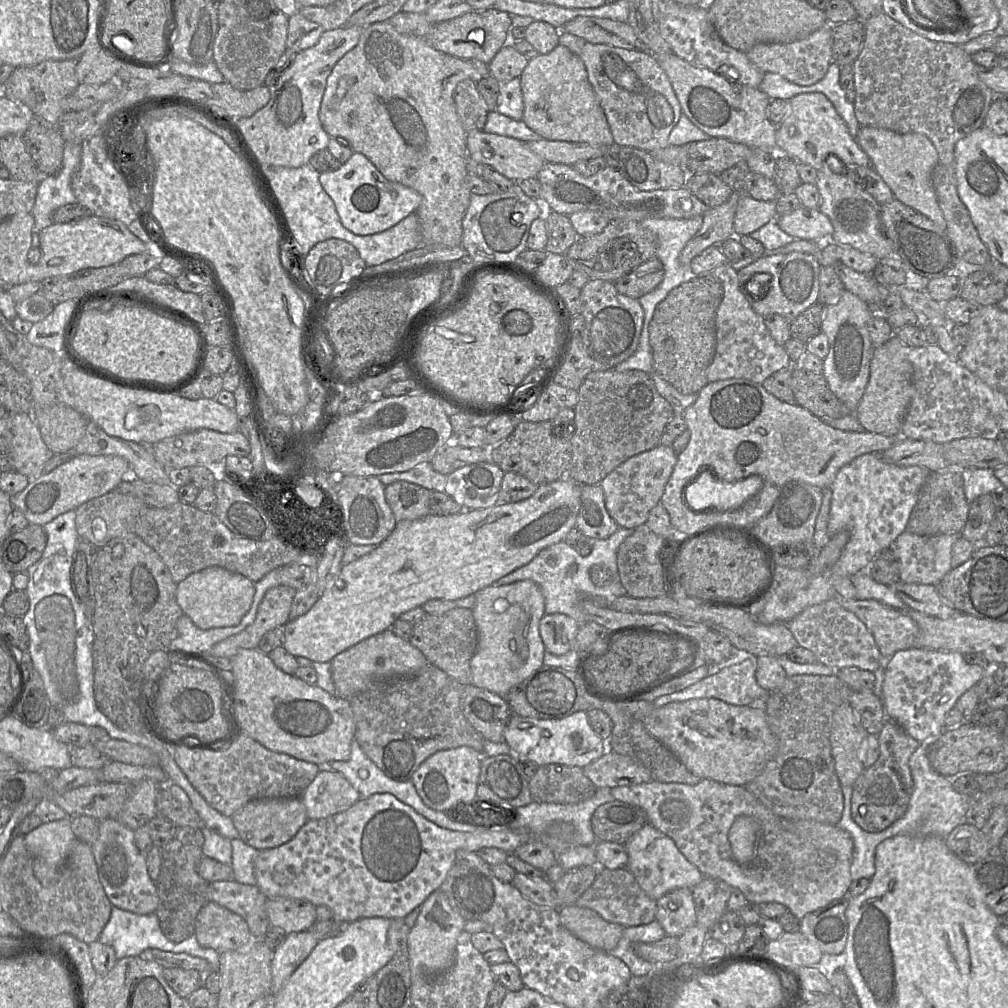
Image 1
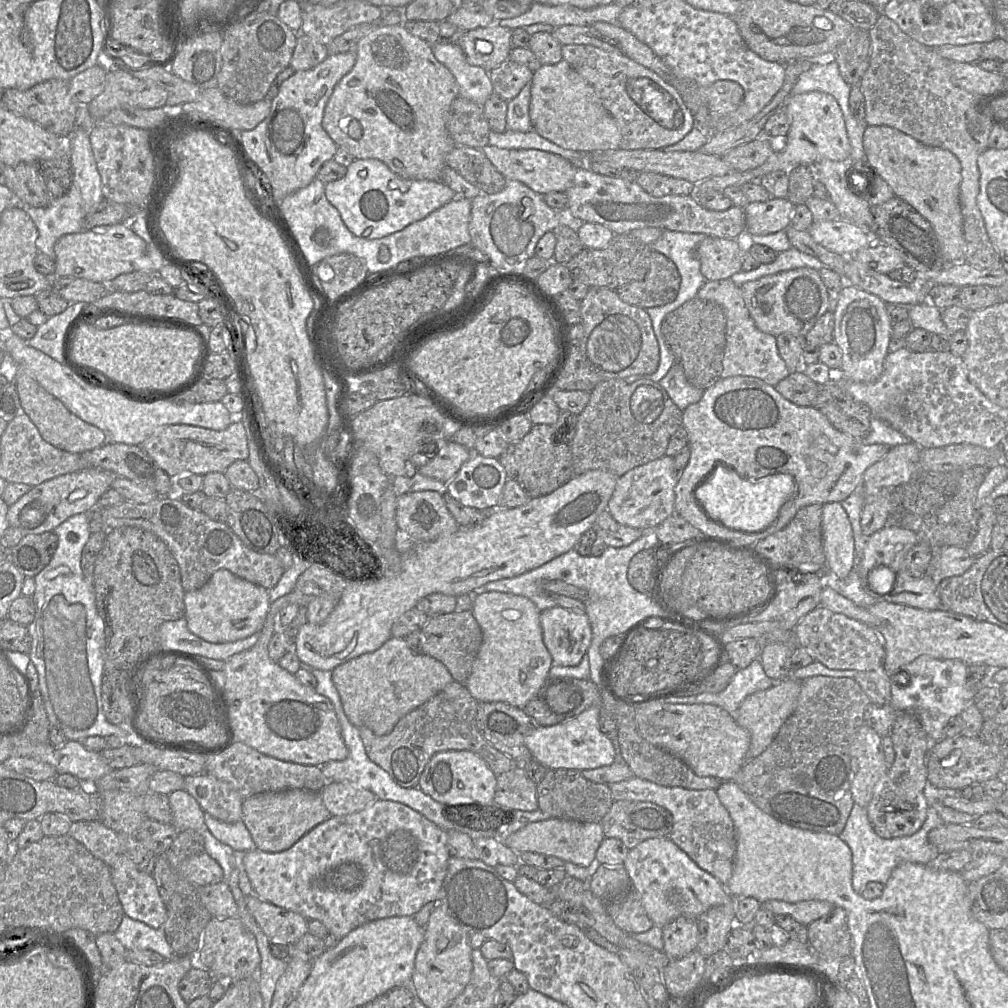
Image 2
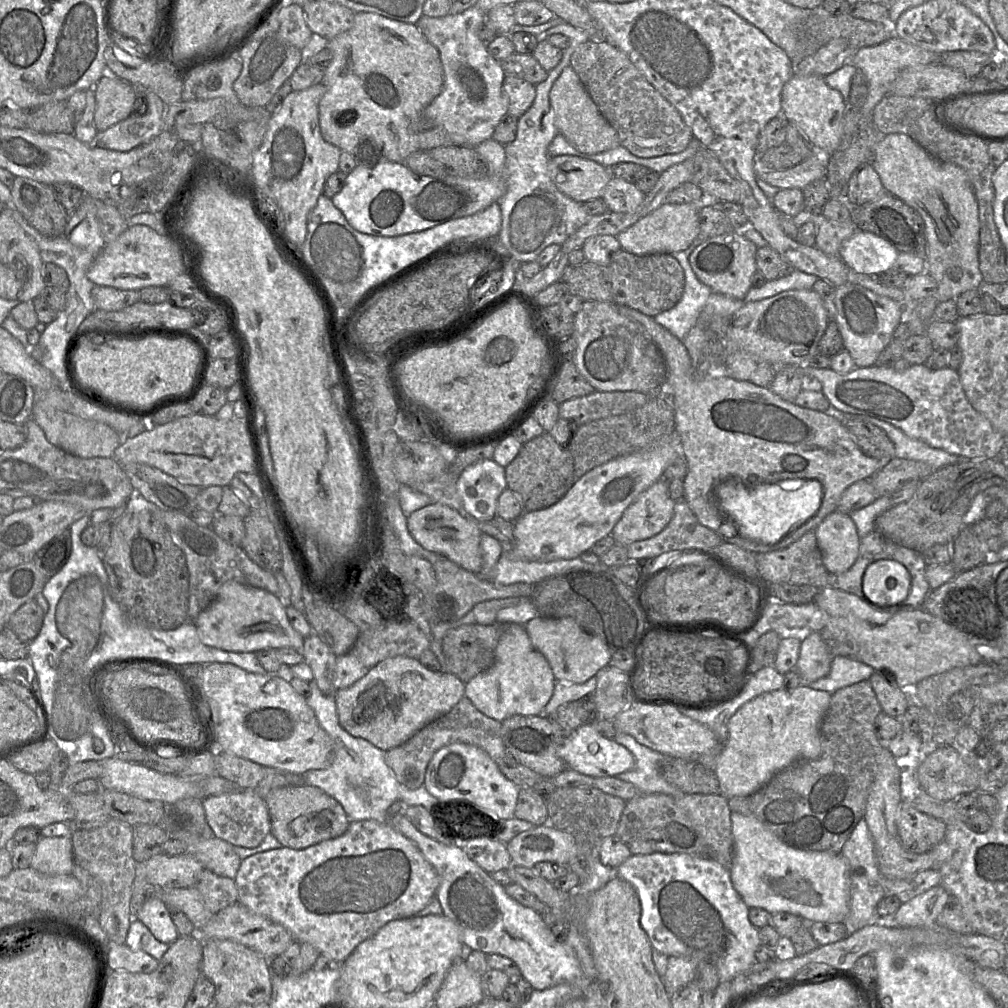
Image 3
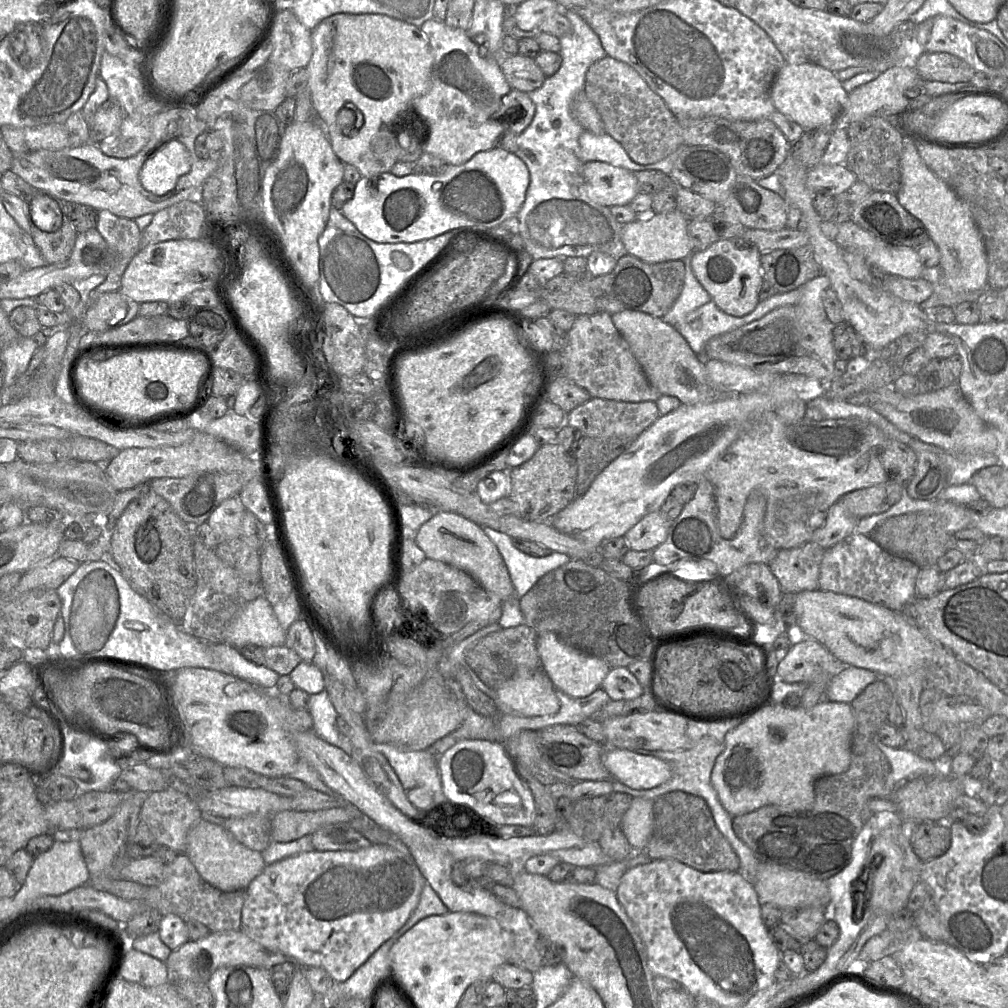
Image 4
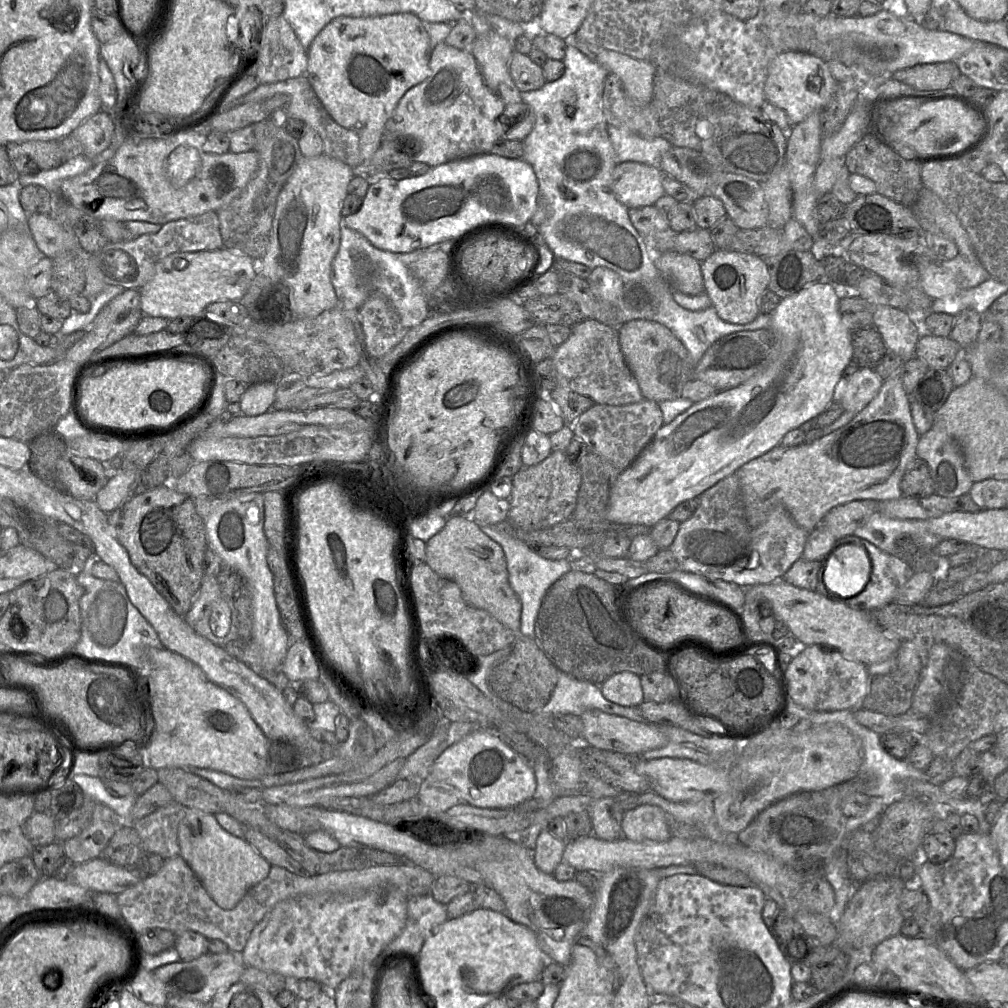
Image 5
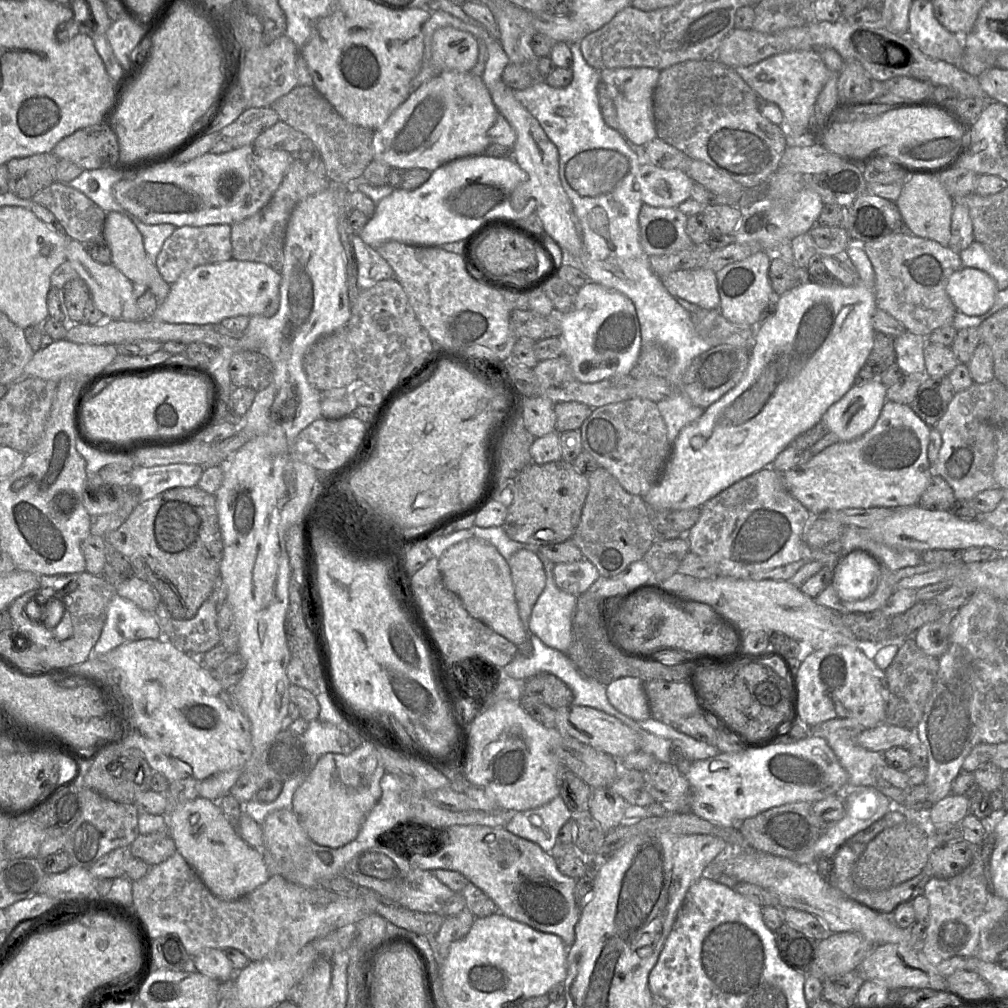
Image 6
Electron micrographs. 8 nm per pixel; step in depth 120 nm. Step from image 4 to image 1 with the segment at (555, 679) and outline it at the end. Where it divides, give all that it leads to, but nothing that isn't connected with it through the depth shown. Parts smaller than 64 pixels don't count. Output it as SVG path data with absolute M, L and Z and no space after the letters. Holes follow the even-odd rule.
M545 614L539 623L539 632L547 651L564 655L575 648L580 624L565 614Z

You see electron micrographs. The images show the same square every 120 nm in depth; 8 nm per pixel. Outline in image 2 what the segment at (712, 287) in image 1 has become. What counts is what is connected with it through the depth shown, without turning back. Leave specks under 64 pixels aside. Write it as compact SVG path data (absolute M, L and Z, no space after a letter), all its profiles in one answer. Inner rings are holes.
M695 297L665 316L661 332L675 357L675 363L682 366L692 386L706 390L721 379L726 345L726 317L720 305Z

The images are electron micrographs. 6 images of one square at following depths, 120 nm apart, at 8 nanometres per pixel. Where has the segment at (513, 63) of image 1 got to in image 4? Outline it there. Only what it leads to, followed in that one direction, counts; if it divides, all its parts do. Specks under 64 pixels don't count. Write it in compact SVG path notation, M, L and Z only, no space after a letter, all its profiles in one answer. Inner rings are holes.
M511 89L500 101L499 119L505 130L520 135L532 122L535 104L526 92Z

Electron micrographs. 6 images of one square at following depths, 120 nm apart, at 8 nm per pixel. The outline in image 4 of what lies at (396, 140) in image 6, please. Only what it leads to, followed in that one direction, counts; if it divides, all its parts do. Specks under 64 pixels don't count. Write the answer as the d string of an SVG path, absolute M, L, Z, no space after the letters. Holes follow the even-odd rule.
M432 18L420 26L433 54L433 69L428 90L414 99L407 107L408 112L399 116L393 126L404 124L402 129L412 132L423 132L418 135L423 140L424 153L433 154L450 165L460 165L471 159L476 153L487 151L494 147L497 138L505 131L505 125L499 119L501 99L511 90L507 83L502 68L502 57L494 57L486 54L479 45L467 34L467 31L447 26L444 21Z

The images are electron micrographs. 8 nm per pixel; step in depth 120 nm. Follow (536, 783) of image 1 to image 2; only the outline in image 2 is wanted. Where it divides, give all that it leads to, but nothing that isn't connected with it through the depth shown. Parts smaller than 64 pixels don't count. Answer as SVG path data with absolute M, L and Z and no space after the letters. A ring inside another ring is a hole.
M548 769L544 779L537 784L537 800L539 809L547 813L550 818L594 823L601 822L614 802L608 785L592 782L586 779L581 771L575 769Z

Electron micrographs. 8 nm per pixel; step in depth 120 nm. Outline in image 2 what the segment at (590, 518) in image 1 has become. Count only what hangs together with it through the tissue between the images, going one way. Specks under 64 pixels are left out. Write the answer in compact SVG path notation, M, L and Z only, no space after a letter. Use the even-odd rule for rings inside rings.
M608 510L603 511L596 519L592 529L605 546L624 547L636 541L645 533L651 531L641 531L629 526L619 524Z

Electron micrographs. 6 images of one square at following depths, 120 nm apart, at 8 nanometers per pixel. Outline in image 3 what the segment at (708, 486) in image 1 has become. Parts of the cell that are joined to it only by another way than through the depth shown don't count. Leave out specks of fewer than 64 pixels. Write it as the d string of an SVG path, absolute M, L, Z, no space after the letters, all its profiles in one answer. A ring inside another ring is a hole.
M727 479L715 489L715 499L722 518L734 524L738 536L767 544L778 543L792 529L811 519L821 506L823 494L820 482L803 479L751 485L737 479Z

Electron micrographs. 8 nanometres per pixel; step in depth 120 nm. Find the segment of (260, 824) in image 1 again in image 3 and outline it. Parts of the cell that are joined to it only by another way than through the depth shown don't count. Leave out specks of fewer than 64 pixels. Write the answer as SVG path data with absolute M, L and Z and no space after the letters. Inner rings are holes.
M307 784L272 790L263 797L270 815L270 833L282 847L304 849L319 842L343 835L350 821L341 805L319 788Z

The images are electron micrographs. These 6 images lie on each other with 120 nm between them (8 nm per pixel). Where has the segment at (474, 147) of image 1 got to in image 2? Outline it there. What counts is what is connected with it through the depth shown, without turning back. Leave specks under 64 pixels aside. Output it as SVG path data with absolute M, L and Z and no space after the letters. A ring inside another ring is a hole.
M487 146L481 149L495 168L507 179L517 180L544 195L549 192L566 192L573 184L578 166L554 153L536 149L501 149Z

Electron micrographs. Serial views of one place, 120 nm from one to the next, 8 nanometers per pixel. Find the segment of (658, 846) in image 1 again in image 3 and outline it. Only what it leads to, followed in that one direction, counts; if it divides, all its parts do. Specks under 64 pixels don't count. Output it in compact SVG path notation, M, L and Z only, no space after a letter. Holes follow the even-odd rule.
M652 853L646 855L631 855L623 864L616 869L616 876L629 882L635 889L641 908L641 926L649 937L652 949L665 954L668 957L681 956L696 959L700 961L708 961L716 967L719 981L726 982L733 980L736 976L749 971L757 962L755 953L761 944L759 929L753 926L749 920L749 907L745 904L742 897L735 890L730 870L724 868L721 864L708 858L694 856L684 853Z

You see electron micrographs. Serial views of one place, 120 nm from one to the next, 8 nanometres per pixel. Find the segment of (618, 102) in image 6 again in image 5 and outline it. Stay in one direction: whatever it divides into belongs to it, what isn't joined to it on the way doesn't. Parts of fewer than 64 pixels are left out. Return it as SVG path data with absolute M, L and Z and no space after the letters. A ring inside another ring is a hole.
M576 33L564 40L567 45L577 48L590 60L604 67L608 73L617 75L627 95L636 105L644 107L651 103L657 72L651 61L603 49L579 39Z

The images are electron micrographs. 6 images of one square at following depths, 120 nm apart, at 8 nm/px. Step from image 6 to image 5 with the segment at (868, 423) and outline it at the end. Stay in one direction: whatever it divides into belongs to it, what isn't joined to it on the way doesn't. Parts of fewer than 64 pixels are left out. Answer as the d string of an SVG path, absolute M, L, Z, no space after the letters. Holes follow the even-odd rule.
M861 367L851 376L841 378L833 401L839 403L844 411L856 415L875 398L882 384L883 380L875 369Z

